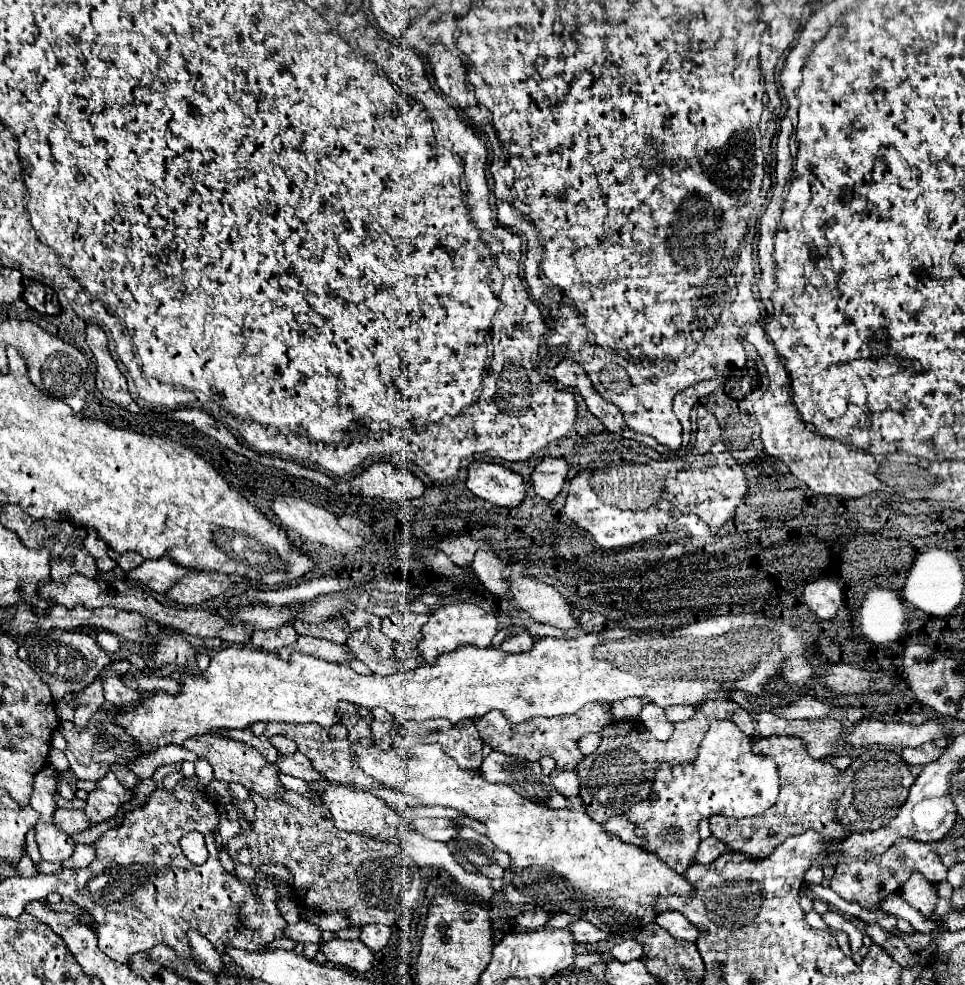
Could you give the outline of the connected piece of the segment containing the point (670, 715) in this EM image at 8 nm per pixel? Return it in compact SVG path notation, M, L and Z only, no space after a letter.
M696 705L668 706L664 708L664 712L668 720L674 723L692 718L696 713L697 708Z

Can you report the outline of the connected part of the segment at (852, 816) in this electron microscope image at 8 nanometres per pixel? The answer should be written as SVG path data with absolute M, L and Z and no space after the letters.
M760 738L754 742L754 750L776 760L780 776L778 802L764 814L752 818L710 818L710 830L718 840L722 840L730 850L742 852L754 860L768 858L788 836L802 834L804 830L816 830L830 838L844 838L852 830L878 830L898 814L912 782L916 780L910 766L898 754L884 750L882 746L858 750L856 758L844 772L830 762L808 756L800 738Z

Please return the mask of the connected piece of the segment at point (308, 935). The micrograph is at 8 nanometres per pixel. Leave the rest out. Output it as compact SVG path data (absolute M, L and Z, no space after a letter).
M298 922L294 926L286 926L284 928L284 936L294 940L294 942L302 942L302 944L308 944L308 942L314 942L318 944L320 940L320 930L318 926L314 924L308 924L308 922Z

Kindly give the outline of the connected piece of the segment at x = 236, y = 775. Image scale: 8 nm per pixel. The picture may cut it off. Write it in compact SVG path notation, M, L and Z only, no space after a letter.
M206 734L206 736L196 736L184 742L184 748L192 750L198 758L206 758L212 766L214 778L224 780L224 782L236 782L242 784L250 792L264 794L266 798L276 798L278 790L282 788L278 780L278 766L268 766L264 758L260 758L260 752L256 752L252 746L244 742L236 742L230 738L222 738L220 734Z

